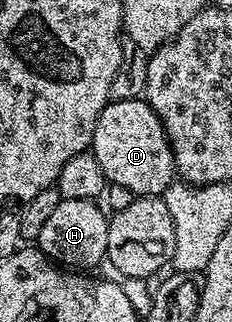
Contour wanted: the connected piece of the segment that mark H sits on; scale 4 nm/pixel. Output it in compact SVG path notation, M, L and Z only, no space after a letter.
M62 198L59 208L51 212L47 224L37 233L36 249L42 250L50 260L73 272L93 272L106 261L107 228L109 218L106 211L94 199L71 200Z

